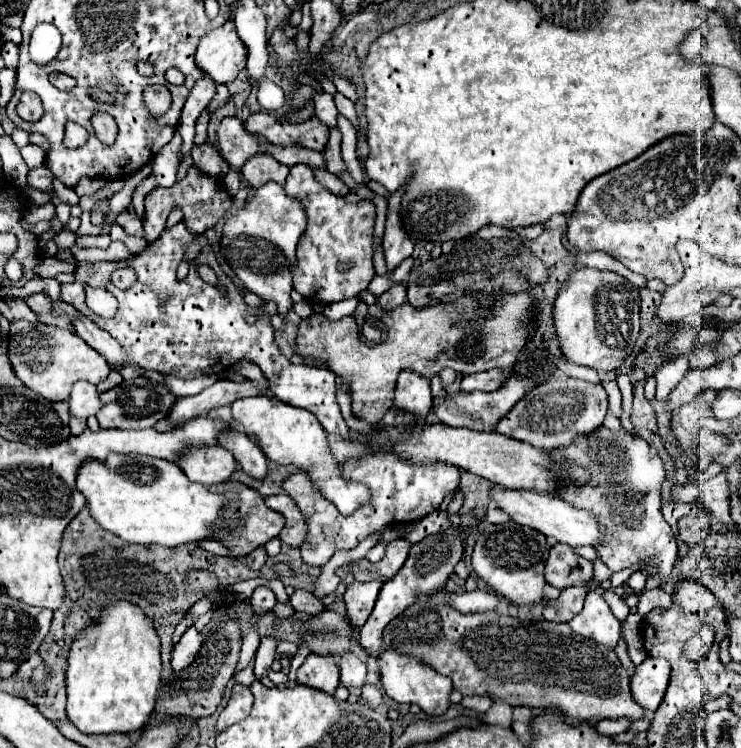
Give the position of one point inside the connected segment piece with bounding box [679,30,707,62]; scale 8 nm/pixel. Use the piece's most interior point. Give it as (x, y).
(692, 45)

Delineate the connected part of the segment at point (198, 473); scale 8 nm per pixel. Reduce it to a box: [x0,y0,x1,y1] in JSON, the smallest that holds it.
[177,446,237,486]

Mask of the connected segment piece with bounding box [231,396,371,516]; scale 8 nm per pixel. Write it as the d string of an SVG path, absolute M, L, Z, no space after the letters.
M257 396L257 398L235 400L231 404L231 412L233 420L245 428L247 436L253 436L257 440L259 448L265 452L265 456L271 462L293 464L305 470L309 478L315 482L315 486L321 490L321 494L333 500L333 504L343 516L353 514L357 506L363 506L365 502L371 500L371 492L369 488L365 488L365 484L343 480L341 470L337 468L337 462L329 452L327 434L309 410L301 410L285 402L279 402L275 396Z

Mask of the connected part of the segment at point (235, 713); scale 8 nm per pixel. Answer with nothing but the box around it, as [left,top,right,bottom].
[217,684,253,732]

